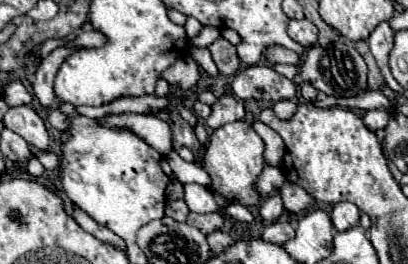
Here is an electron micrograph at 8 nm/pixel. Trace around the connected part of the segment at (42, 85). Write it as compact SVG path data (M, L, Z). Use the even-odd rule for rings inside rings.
M57 47L49 53L49 57L39 65L37 73L35 73L35 83L33 83L33 95L39 99L41 105L51 105L55 99L53 93L53 79L57 69L61 67L63 59L67 59L73 51L79 51L83 47Z

